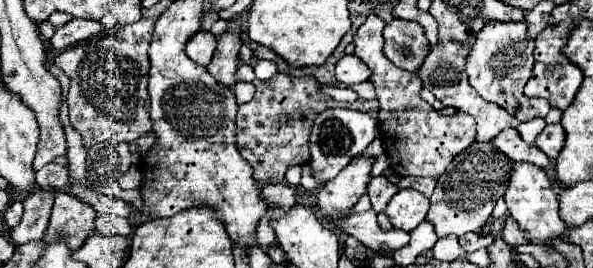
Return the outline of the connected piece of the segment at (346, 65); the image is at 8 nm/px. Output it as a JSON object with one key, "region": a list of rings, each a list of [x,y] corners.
{"region":[[[344,55],[336,63],[336,79],[346,85],[368,81],[368,77],[370,77],[370,69],[356,55]]]}

